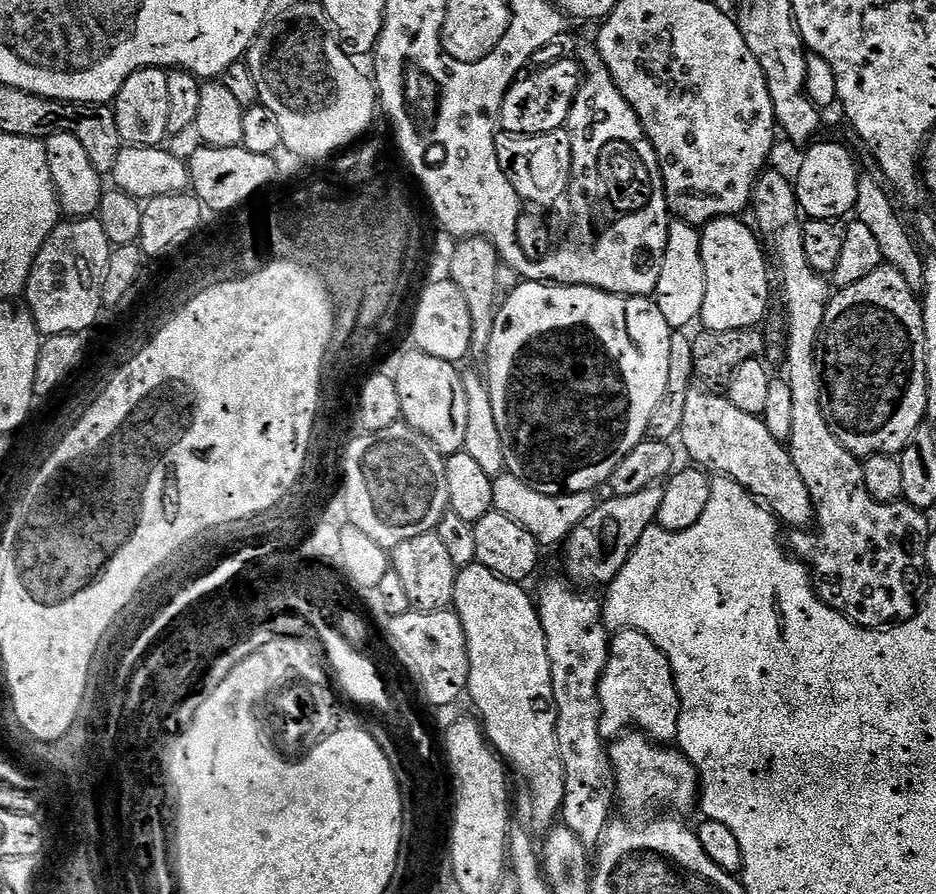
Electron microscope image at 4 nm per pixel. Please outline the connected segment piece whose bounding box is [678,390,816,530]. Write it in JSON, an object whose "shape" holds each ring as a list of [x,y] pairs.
{"shape":[[[694,390],[686,398],[686,411],[682,418],[682,430],[678,437],[679,443],[684,443],[684,448],[688,451],[688,456],[693,465],[699,466],[709,473],[715,474],[716,476],[729,476],[734,482],[738,482],[746,491],[751,494],[755,499],[763,502],[768,511],[776,517],[777,521],[781,525],[789,524],[789,529],[792,530],[804,530],[813,523],[816,511],[812,505],[812,499],[810,498],[810,490],[806,490],[806,482],[802,482],[802,474],[798,474],[798,466],[794,466],[794,462],[790,458],[787,447],[781,441],[774,438],[774,434],[770,434],[770,430],[766,430],[763,419],[758,416],[751,416],[750,414],[742,414],[742,410],[738,410],[738,406],[734,406],[734,402],[728,400],[727,395],[724,394],[709,394],[704,390]]]}

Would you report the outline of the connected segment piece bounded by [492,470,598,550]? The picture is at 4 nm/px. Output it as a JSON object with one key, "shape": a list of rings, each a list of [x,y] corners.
{"shape":[[[506,470],[493,479],[492,485],[494,486],[493,509],[506,514],[506,518],[514,518],[518,526],[530,530],[530,534],[534,534],[534,538],[544,550],[554,547],[555,544],[556,547],[563,545],[568,535],[596,509],[598,503],[595,491],[563,492],[557,496],[542,494],[534,490],[534,486],[526,486],[522,478],[514,478],[514,474]]]}

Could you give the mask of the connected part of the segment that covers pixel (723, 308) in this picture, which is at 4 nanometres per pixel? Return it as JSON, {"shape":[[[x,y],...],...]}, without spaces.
{"shape":[[[723,216],[703,225],[700,232],[706,286],[698,320],[707,330],[755,329],[768,312],[768,299],[774,296],[773,281],[768,281],[770,260],[764,257],[761,237],[751,223],[742,221],[735,216]]]}

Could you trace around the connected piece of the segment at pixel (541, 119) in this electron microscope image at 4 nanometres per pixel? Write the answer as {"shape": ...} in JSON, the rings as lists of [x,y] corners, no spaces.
{"shape":[[[564,58],[546,67],[544,72],[550,78],[538,82],[520,78],[508,88],[500,111],[499,127],[503,133],[505,131],[514,136],[550,136],[567,125],[570,106],[583,81],[582,65],[577,59]]]}

